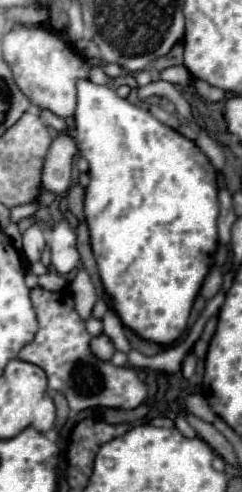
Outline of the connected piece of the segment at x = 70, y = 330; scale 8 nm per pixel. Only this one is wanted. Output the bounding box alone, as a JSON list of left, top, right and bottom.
[20,287,148,411]

